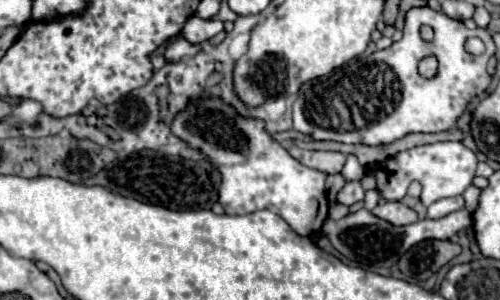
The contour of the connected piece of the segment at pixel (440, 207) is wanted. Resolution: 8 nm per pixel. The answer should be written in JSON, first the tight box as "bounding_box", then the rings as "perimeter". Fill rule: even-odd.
{"bounding_box":[428,196,464,220],"perimeter":[[[462,196],[442,198],[442,200],[438,200],[438,202],[434,202],[434,204],[428,206],[428,218],[438,220],[438,218],[444,218],[450,212],[456,212],[456,210],[462,210],[462,208],[464,208],[464,198]]]}

